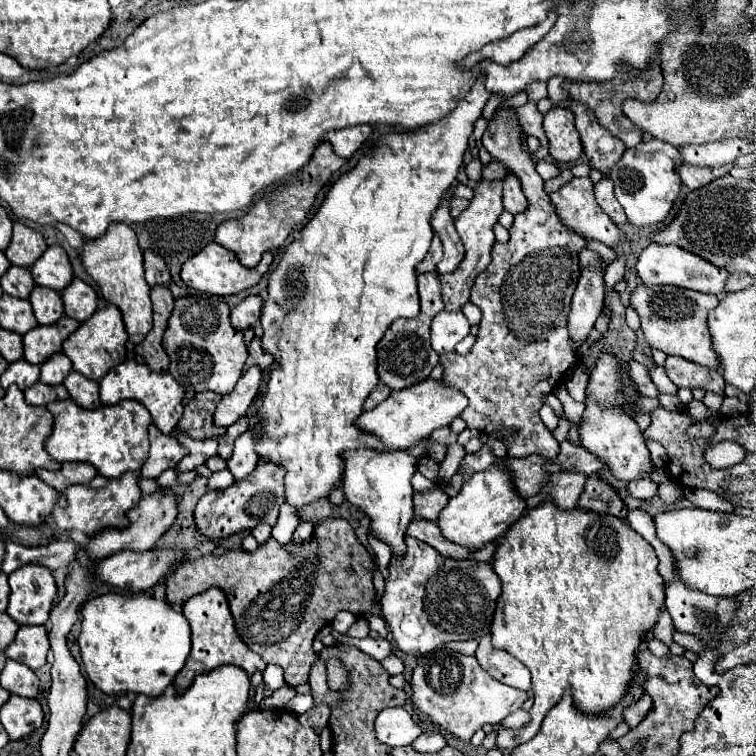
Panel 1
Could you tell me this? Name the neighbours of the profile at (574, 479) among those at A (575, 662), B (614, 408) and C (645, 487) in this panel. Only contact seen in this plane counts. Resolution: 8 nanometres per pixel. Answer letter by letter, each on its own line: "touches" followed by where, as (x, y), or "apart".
A: touches (555, 504)
B: apart
C: apart

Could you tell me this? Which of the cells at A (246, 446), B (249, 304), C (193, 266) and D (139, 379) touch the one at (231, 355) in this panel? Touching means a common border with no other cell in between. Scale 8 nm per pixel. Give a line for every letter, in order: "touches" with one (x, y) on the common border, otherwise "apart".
A: apart
B: touches (232, 325)
C: touches (211, 295)
D: touches (176, 380)

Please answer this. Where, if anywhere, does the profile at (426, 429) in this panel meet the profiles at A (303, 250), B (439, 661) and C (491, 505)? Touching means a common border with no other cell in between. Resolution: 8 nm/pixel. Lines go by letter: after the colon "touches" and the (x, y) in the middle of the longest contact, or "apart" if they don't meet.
A: touches (375, 436)
B: apart
C: apart

